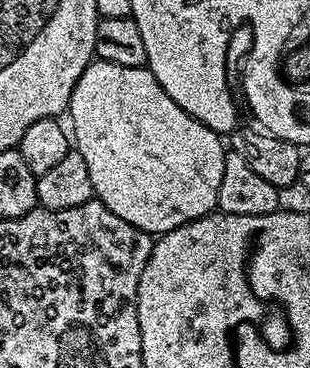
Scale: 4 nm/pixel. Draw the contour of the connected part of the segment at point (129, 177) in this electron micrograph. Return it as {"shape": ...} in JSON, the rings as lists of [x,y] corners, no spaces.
{"shape":[[[91,61],[78,77],[70,97],[69,114],[72,142],[88,166],[93,197],[116,212],[120,220],[128,220],[128,224],[148,235],[161,236],[202,218],[217,207],[227,152],[223,139],[215,130],[184,112],[184,108],[160,88],[156,76],[146,66],[125,67],[124,64]]]}

